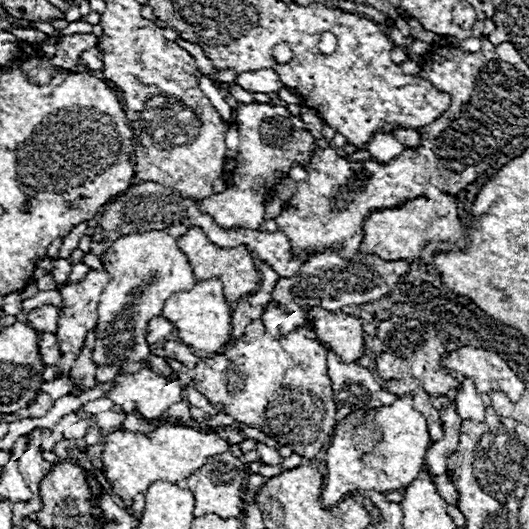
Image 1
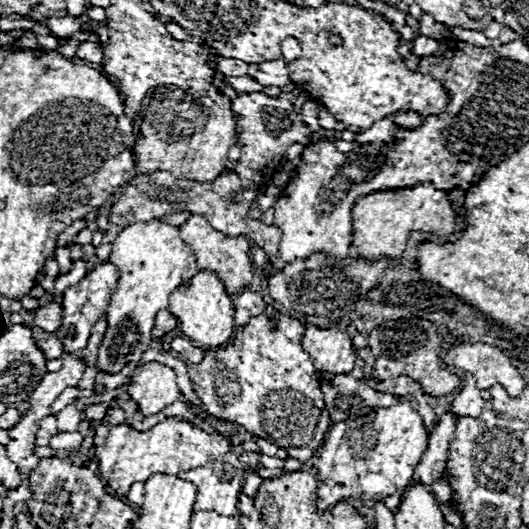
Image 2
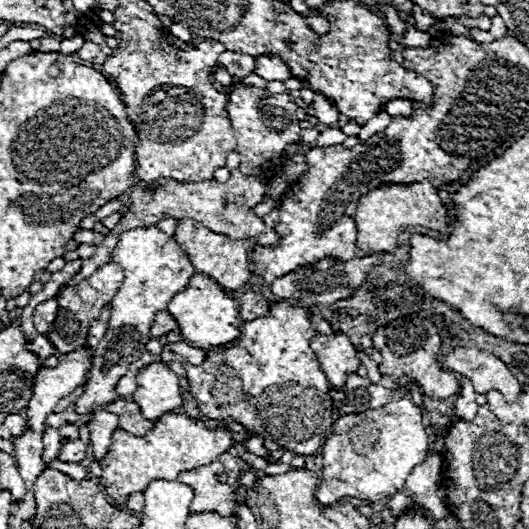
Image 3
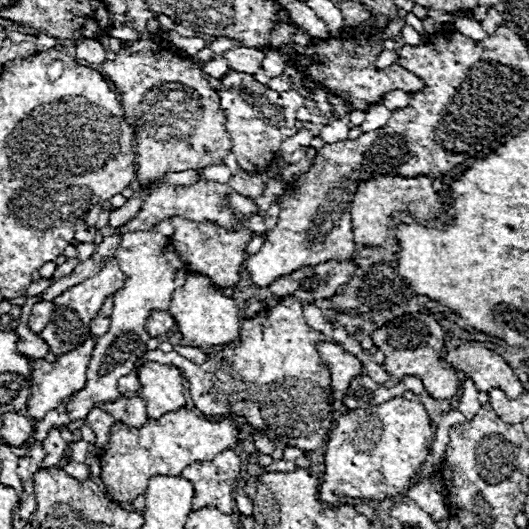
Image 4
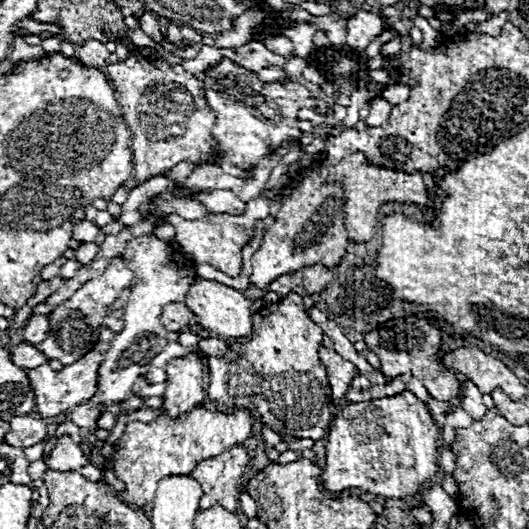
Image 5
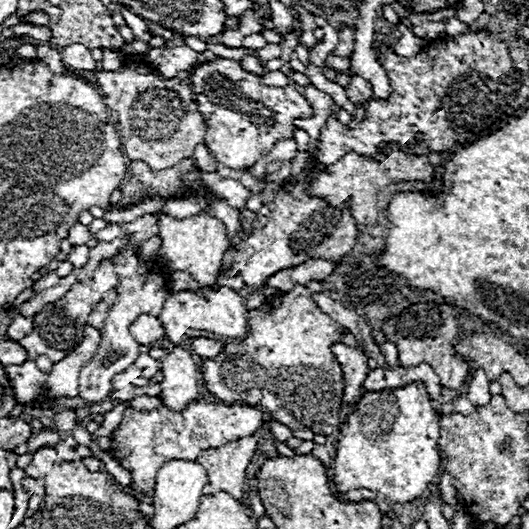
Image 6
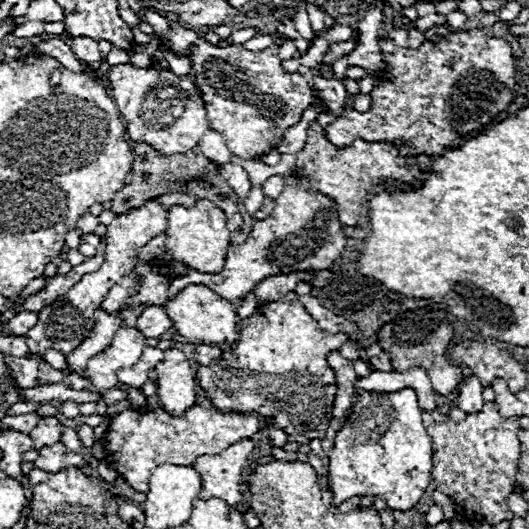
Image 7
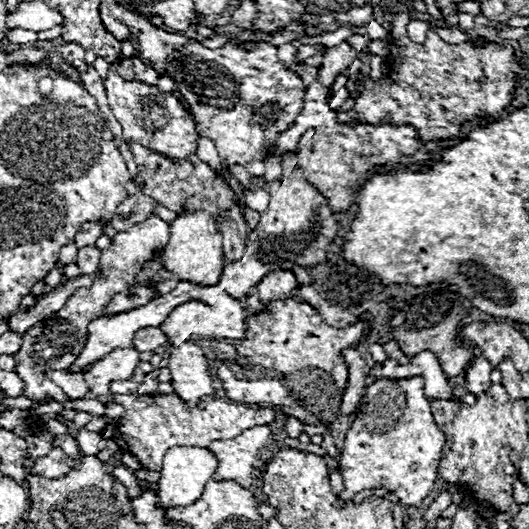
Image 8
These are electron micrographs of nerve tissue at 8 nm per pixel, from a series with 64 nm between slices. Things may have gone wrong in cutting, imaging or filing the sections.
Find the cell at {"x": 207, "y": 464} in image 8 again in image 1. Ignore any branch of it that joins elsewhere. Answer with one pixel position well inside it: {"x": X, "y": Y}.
{"x": 166, "y": 522}

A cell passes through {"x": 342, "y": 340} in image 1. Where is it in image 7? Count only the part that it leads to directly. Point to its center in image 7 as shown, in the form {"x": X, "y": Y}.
{"x": 344, "y": 369}

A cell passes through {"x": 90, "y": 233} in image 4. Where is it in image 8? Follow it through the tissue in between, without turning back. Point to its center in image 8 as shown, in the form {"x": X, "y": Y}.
{"x": 88, "y": 236}

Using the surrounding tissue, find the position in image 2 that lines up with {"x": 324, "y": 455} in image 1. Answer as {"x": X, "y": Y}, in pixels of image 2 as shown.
{"x": 317, "y": 461}

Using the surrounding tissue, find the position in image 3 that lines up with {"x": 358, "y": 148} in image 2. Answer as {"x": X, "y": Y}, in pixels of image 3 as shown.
{"x": 363, "y": 149}

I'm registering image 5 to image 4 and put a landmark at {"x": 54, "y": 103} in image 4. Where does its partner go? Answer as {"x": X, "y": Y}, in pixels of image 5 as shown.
{"x": 60, "y": 104}

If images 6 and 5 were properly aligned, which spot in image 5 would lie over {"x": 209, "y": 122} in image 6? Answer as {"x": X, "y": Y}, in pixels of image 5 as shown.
{"x": 212, "y": 116}

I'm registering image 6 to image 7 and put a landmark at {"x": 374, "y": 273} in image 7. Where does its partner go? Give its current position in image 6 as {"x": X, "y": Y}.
{"x": 382, "y": 265}

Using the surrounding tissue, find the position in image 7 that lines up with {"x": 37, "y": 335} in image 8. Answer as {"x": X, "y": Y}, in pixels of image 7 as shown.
{"x": 46, "y": 317}

